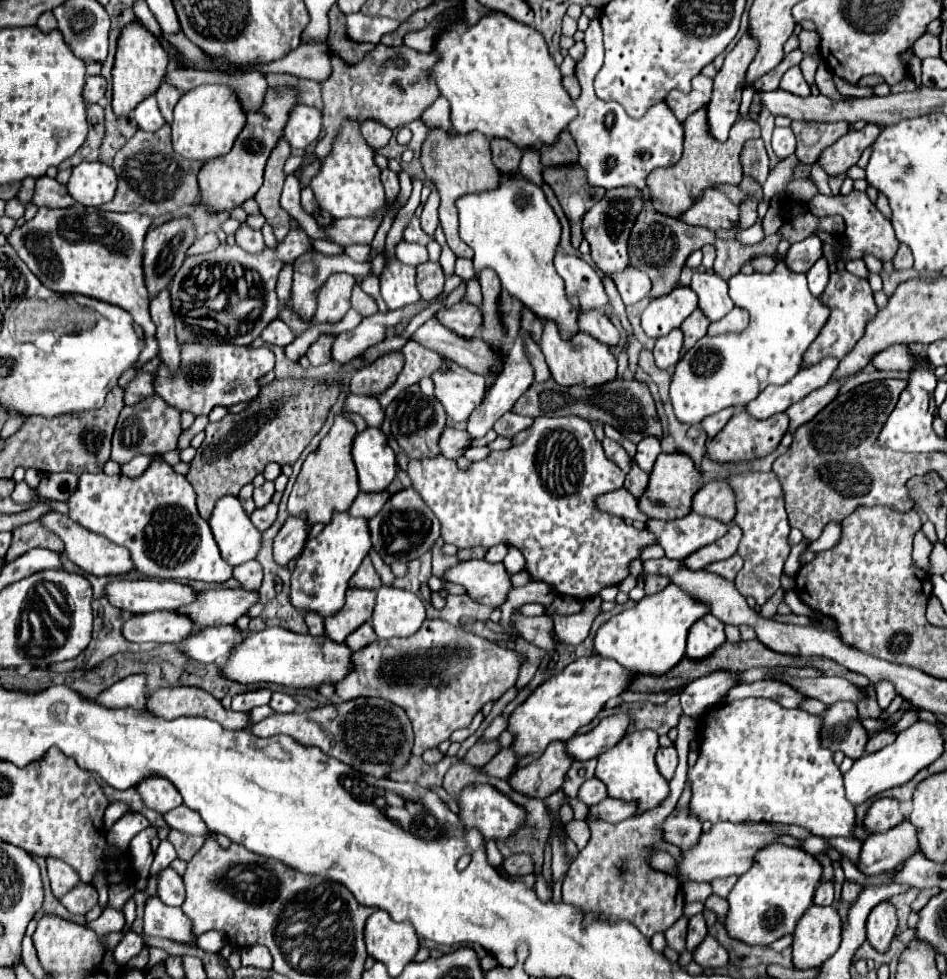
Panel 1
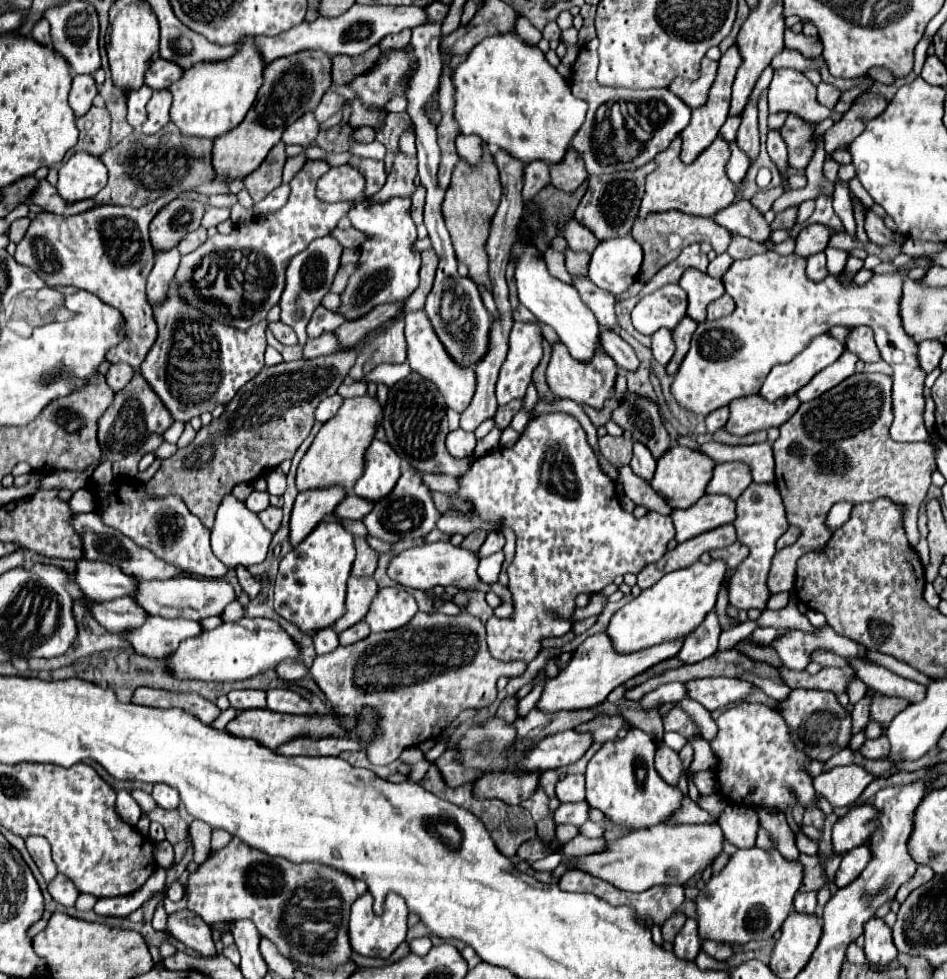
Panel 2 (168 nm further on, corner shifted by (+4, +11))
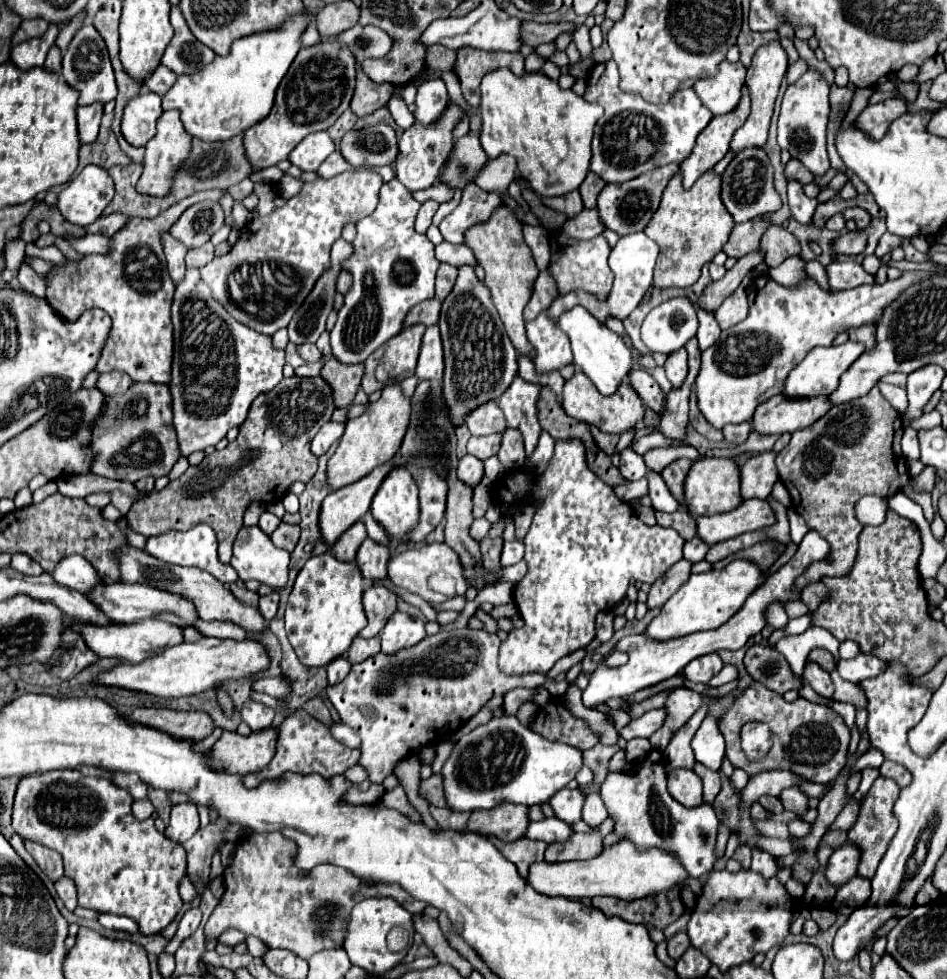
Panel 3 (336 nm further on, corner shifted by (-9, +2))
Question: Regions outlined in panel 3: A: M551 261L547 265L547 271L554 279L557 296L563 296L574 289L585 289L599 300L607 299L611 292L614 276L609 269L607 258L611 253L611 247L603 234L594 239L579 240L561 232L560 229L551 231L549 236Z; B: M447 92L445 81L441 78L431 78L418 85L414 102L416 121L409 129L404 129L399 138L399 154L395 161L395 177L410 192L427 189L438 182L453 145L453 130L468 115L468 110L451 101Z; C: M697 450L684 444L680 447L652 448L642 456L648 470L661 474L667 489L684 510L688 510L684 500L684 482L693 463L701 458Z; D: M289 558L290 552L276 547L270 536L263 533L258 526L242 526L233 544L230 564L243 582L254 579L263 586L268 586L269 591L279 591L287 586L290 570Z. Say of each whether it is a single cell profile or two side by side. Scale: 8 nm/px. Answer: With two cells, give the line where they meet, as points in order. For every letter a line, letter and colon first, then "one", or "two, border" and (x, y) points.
A: one
B: two, border (450, 100), (442, 113), (432, 122), (424, 124), (416, 120)
C: two, border (693, 462), (685, 457), (677, 458), (666, 466), (661, 473)
D: one

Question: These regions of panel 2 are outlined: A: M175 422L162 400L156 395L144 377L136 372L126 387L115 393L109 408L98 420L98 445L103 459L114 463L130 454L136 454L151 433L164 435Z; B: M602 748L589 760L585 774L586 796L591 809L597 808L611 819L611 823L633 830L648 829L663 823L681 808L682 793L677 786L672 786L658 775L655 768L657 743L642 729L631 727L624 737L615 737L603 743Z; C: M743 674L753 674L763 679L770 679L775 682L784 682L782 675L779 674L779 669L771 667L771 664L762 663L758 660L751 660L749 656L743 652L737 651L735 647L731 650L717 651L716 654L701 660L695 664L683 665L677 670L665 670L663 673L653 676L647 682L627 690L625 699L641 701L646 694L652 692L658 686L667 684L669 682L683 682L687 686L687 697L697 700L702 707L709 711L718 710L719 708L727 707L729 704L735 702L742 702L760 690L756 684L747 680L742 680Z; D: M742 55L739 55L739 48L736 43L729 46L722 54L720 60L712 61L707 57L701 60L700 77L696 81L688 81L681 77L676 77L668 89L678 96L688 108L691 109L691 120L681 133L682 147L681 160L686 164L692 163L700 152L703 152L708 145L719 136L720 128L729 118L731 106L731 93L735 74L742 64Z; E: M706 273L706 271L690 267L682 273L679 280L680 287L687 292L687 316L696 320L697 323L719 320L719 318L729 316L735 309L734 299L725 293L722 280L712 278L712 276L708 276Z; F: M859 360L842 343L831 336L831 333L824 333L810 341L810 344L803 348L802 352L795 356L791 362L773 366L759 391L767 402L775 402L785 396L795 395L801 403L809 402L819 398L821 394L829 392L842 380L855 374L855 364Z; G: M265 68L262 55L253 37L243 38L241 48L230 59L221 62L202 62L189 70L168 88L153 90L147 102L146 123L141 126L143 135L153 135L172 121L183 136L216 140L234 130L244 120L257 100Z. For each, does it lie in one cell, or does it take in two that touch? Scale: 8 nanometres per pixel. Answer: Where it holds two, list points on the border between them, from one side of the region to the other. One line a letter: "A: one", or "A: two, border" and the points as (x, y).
A: one
B: one
C: two, border (739, 678), (735, 676), (710, 676), (690, 679), (684, 682)
D: two, border (718, 61), (715, 78), (709, 88), (705, 101), (691, 109)
E: two, border (725, 293), (714, 299), (706, 307), (705, 320)
F: two, border (845, 349), (838, 359), (822, 368), (795, 395)
G: two, border (166, 89), (172, 97), (168, 110), (170, 120)

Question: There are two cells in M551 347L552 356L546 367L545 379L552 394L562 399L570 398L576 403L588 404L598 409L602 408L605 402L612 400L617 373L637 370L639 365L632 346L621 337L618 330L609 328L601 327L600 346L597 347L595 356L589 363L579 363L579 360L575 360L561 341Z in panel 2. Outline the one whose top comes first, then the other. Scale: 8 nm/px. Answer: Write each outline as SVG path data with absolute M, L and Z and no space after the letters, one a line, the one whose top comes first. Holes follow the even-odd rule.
M601 327L600 347L604 349L617 364L620 371L634 371L638 369L639 360L630 344L621 337L618 330Z
M558 341L552 347L548 367L546 367L545 379L548 387L556 397L570 398L576 403L588 404L594 408L602 408L605 402L612 400L613 387L617 379L617 373L621 372L614 360L607 356L604 349L600 346L595 351L595 356L589 363L579 363L570 352L566 345Z

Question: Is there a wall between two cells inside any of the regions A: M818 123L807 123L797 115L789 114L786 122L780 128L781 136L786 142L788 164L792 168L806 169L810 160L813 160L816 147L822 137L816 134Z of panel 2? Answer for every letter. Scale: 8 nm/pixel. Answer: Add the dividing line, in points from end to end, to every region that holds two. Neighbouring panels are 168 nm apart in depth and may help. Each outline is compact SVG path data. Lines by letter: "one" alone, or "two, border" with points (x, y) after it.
A: one

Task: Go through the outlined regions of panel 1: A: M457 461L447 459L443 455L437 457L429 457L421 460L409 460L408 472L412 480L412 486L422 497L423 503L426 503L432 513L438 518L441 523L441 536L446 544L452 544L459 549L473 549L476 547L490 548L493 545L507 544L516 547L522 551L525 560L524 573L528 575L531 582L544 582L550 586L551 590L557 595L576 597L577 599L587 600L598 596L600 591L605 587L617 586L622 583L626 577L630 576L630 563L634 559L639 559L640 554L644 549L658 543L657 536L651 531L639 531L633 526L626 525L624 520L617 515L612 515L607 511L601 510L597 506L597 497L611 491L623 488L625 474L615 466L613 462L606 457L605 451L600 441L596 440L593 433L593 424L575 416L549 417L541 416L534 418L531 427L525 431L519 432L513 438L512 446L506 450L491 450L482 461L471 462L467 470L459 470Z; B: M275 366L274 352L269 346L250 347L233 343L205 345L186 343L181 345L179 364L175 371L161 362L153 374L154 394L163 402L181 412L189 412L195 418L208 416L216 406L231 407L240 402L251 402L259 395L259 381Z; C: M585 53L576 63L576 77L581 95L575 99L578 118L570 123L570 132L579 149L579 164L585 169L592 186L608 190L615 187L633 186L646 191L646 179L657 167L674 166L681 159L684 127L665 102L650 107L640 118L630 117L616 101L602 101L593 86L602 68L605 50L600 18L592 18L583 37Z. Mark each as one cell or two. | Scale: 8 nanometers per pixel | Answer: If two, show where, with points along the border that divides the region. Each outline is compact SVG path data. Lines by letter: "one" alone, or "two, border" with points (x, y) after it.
A: one
B: one
C: one

